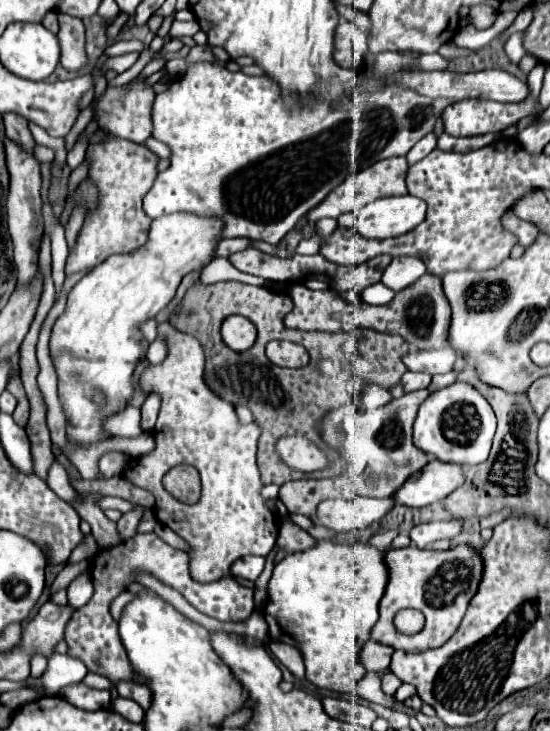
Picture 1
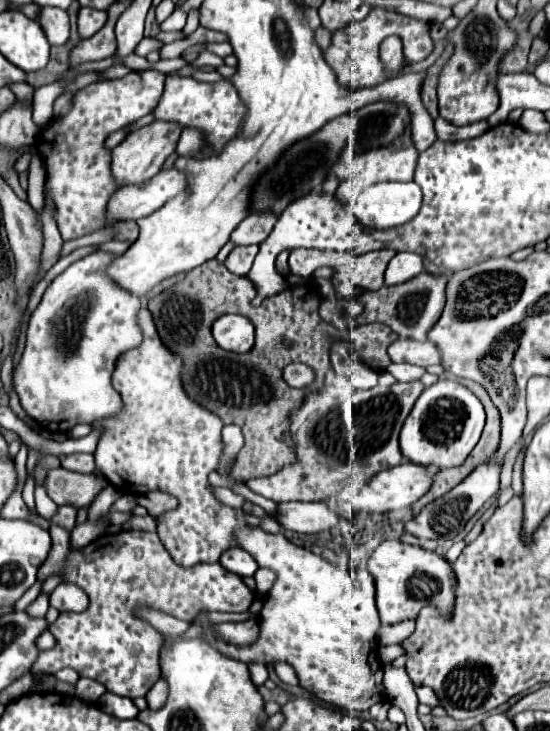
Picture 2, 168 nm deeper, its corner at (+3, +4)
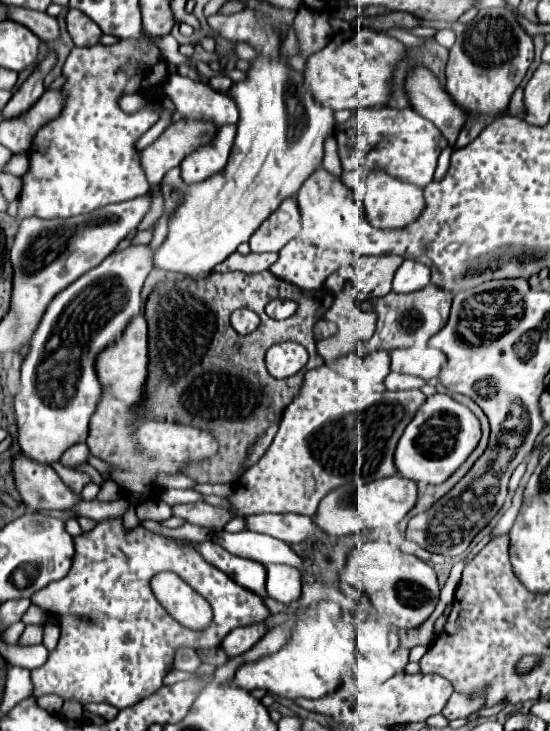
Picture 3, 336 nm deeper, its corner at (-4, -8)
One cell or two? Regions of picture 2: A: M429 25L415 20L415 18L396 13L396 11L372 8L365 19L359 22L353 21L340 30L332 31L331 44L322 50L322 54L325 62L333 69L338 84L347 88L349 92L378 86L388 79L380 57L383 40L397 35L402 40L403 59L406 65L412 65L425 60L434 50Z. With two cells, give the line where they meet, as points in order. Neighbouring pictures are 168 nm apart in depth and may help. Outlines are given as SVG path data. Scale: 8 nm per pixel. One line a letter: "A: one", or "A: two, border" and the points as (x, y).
A: one

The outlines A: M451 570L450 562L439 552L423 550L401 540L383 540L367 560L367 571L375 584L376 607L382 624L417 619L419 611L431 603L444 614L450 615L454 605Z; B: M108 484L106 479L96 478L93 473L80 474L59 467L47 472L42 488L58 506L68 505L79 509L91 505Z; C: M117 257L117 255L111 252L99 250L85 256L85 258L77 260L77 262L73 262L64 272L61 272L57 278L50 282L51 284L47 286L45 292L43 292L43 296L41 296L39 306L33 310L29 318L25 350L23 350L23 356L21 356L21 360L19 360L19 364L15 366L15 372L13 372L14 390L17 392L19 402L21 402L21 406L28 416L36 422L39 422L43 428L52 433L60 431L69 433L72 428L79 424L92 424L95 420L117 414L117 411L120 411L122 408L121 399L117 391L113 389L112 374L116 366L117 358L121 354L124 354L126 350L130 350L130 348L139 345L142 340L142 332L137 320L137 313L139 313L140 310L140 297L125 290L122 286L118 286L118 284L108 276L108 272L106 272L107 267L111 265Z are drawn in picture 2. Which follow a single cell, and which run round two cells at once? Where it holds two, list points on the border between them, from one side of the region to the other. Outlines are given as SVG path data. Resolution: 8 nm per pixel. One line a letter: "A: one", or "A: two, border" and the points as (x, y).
A: one
B: one
C: one

